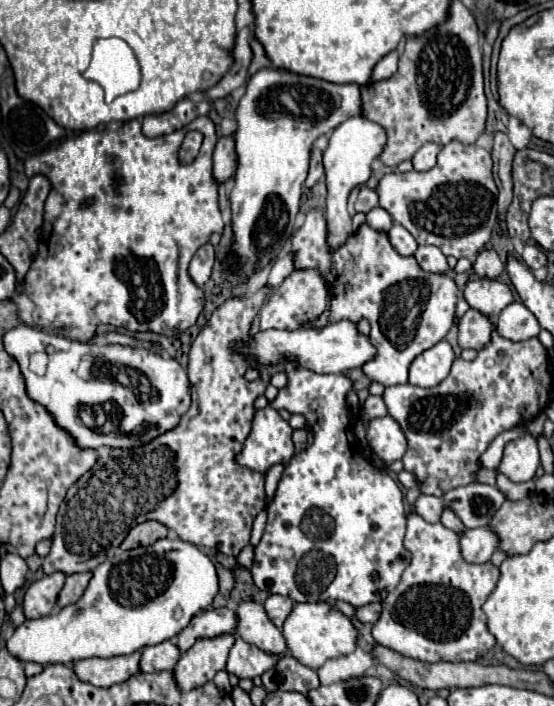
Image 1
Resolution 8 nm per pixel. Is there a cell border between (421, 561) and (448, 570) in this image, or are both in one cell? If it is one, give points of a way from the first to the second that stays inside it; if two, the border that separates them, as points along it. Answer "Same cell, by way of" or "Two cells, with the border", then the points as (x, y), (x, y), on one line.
Same cell, by way of (425, 576)

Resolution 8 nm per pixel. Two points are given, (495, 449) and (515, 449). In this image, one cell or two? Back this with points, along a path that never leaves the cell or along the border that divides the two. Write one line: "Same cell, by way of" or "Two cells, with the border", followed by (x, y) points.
Two cells, with the border (498, 469), (498, 466), (500, 465), (500, 460), (502, 460), (504, 446), (508, 442), (510, 442), (510, 440), (523, 436), (526, 430)

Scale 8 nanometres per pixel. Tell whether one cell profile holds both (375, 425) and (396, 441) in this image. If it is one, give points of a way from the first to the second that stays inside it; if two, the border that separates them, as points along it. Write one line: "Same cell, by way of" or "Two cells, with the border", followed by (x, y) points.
Same cell, by way of (392, 432)

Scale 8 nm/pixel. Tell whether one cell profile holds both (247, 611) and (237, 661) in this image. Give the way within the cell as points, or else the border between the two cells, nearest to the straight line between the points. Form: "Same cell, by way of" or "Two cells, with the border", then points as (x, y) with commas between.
Two cells, with the border (236, 634), (240, 635), (244, 642), (253, 644), (256, 648), (260, 648), (260, 650), (272, 654), (272, 656), (277, 656), (279, 659)

